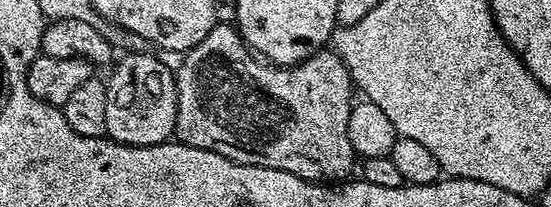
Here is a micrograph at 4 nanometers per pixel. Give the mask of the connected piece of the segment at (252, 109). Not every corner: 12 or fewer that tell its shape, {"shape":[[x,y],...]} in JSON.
{"shape":[[231,23],[185,53],[175,139],[344,182],[335,51],[269,64]]}

